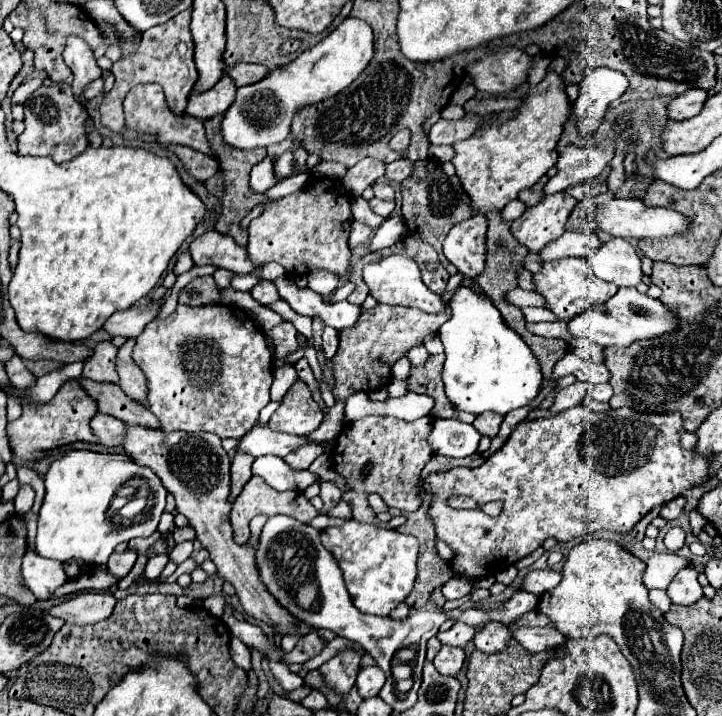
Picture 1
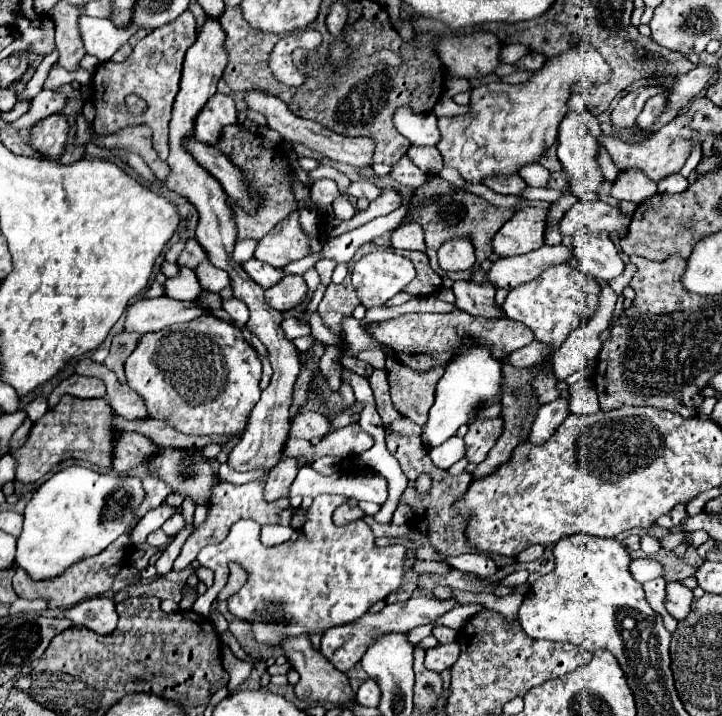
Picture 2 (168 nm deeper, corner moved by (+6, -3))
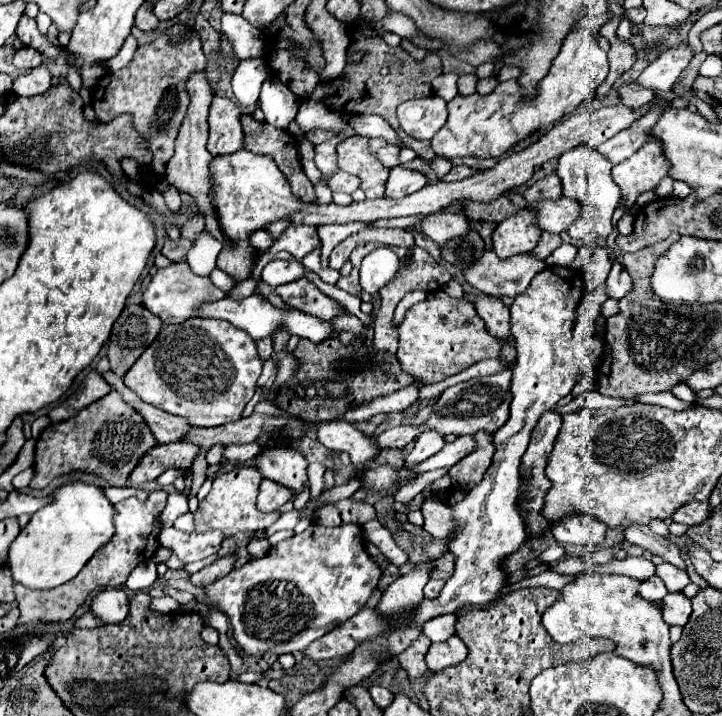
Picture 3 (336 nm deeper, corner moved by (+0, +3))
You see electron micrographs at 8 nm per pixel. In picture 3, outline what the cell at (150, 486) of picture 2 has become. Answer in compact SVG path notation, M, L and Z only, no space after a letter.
M154 491L150 493L148 501L140 501L137 497L129 497L114 505L116 515L114 515L114 535L112 539L102 545L94 557L84 565L84 569L68 583L50 589L50 591L30 591L24 589L22 585L14 585L16 589L16 601L20 609L20 619L16 625L26 625L30 621L40 621L40 623L64 623L68 621L78 607L82 607L92 591L96 589L108 589L108 587L122 587L132 569L140 563L146 563L148 559L154 557L158 551L158 535L162 531L160 523L160 513L166 505L164 491Z

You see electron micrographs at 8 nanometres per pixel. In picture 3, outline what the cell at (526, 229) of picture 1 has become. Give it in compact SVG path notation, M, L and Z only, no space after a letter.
M520 209L516 215L498 223L492 235L492 249L500 259L510 259L520 253L532 251L540 241L540 229L536 229L530 209Z

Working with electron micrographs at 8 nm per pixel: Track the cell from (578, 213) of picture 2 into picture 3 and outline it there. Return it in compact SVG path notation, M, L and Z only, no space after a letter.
M558 197L542 199L538 205L530 205L528 209L534 213L536 225L542 231L562 233L568 229L568 225L572 225L572 221L576 221L580 213L580 203L568 197Z

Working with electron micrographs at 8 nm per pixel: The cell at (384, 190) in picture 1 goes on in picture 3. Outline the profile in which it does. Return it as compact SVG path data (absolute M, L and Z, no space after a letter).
M336 171L334 175L330 175L326 179L326 185L332 189L332 191L342 191L342 193L354 193L358 187L360 187L360 181L358 177L350 175L350 173L344 173L344 171Z

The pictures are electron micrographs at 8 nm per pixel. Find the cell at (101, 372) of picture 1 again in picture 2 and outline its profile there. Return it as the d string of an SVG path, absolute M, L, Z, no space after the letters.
M70 375L64 379L48 397L48 407L54 407L62 395L74 395L82 399L94 399L106 395L106 385L98 377L84 377L84 375Z

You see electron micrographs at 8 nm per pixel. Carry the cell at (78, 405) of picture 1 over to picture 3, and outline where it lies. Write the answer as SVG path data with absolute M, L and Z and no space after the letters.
M112 389L106 397L78 413L78 417L52 423L48 429L44 429L36 441L36 477L32 479L30 487L44 489L54 477L76 471L106 479L112 487L124 487L132 469L156 445L158 441L148 429L144 417L140 417L140 413Z

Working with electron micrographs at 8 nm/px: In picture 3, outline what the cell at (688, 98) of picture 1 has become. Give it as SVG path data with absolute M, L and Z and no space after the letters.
M632 81L632 83L626 83L618 89L618 97L626 107L638 109L640 105L646 105L650 99L654 99L654 93L650 89L644 89L636 81Z

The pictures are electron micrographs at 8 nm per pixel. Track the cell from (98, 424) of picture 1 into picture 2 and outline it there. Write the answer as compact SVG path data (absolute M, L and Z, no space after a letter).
M116 431L114 433L114 449L112 449L112 467L118 473L124 473L138 463L146 461L146 455L154 451L154 443L140 433Z

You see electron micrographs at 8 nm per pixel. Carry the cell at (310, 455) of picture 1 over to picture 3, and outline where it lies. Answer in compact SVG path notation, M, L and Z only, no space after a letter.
M262 479L260 493L258 493L258 499L256 499L256 507L264 513L270 513L270 511L280 509L288 499L290 499L290 495L286 493L286 489L282 485L276 485L268 479Z

